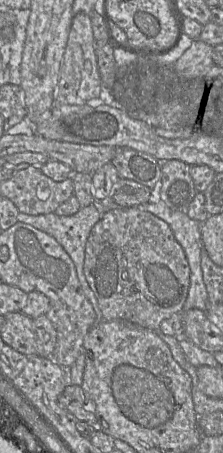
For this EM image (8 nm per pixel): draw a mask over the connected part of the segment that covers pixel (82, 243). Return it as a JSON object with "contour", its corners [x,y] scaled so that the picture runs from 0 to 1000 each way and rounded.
{"contour":[[[426,444],[399,455],[363,457],[345,470],[318,477],[265,477],[247,468],[188,475],[126,475],[85,468],[76,477],[81,490],[130,494],[233,521],[305,558],[305,563],[314,565],[336,585],[345,611],[363,629],[368,642],[386,653],[386,658],[413,671],[422,687],[430,691],[430,715],[439,711],[462,709],[466,704],[457,689],[439,675],[430,653],[422,651],[413,638],[404,636],[386,618],[377,605],[377,574],[390,528],[422,497],[453,483],[457,472],[462,472],[457,450],[448,446]]]}

